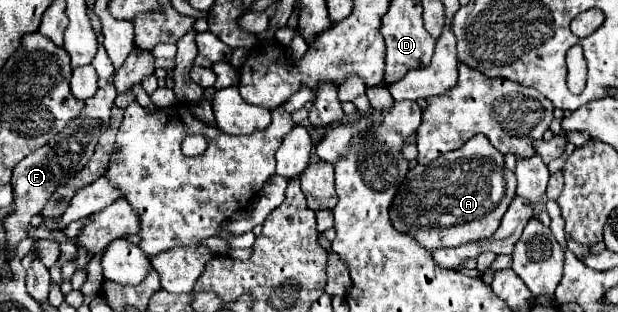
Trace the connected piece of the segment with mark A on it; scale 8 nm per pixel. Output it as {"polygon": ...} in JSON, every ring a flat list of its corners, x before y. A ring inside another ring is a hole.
{"polygon":[[476,134,462,148,442,154,430,164,418,164,408,170,404,190,400,190,390,206,390,220,400,230,416,238,426,250,456,248,472,240,490,238,512,198,516,196,516,178,504,166,504,156,490,144,484,134],[438,218,450,218,450,226,442,226]]}

